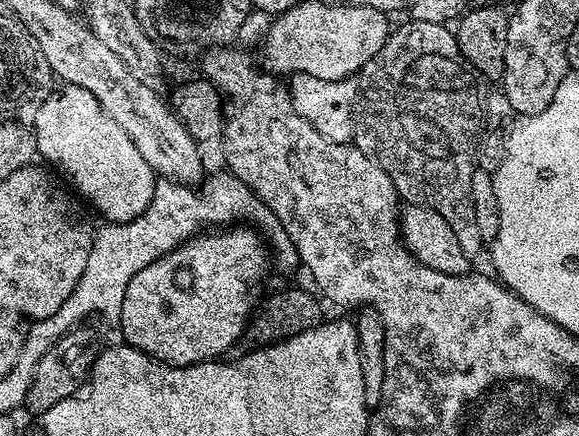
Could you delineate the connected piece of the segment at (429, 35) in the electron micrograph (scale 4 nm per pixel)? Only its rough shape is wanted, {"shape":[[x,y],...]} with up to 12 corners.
{"shape":[[409,19],[361,67],[352,146],[470,261],[477,72]]}

